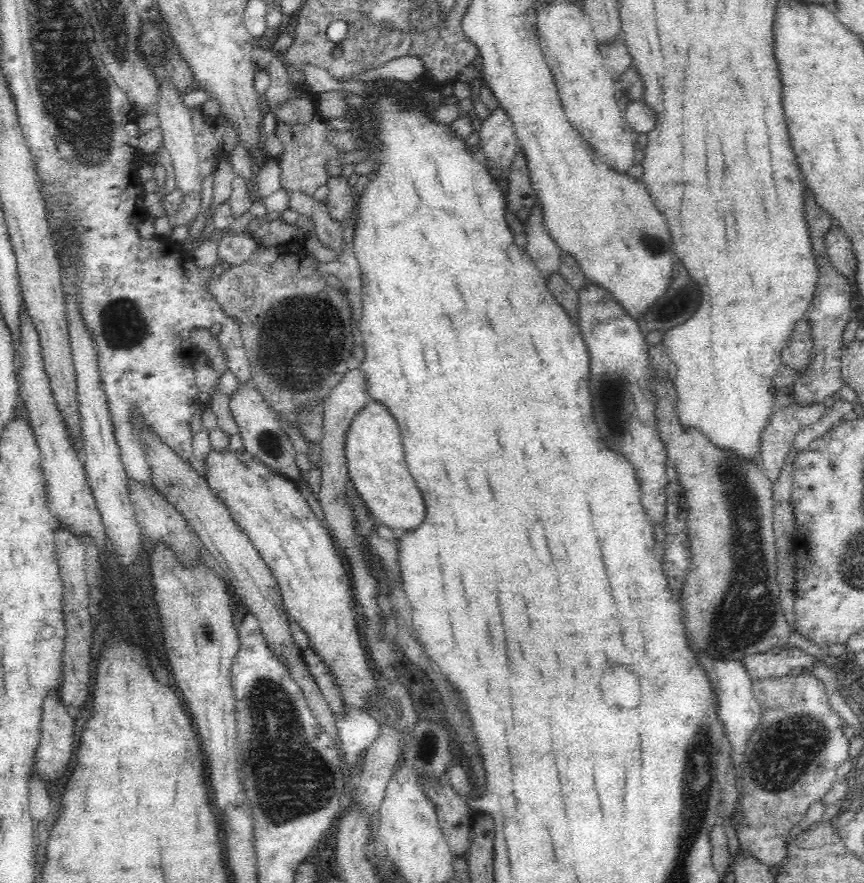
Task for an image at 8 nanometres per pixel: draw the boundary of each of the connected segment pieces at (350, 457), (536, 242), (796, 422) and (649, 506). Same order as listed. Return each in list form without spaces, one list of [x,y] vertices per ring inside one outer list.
[[[374,399],[366,403],[349,424],[345,446],[350,484],[378,524],[399,533],[420,526],[426,516],[424,500],[408,471],[400,427],[392,413]]]
[[[537,202],[523,223],[527,234],[525,252],[536,263],[540,274],[547,279],[548,276],[559,272],[561,249],[544,226],[543,210]]]
[[[792,396],[791,399],[793,403],[784,410],[772,412],[760,436],[761,450],[758,452],[758,458],[766,476],[773,484],[778,481],[783,465],[793,450],[796,434],[804,426],[818,422],[824,416],[824,412],[827,412],[822,402],[801,406]]]
[[[591,282],[577,291],[579,294],[579,331],[587,346],[589,362],[588,388],[592,390],[592,416],[596,420],[596,428],[600,432],[600,438],[604,444],[612,450],[626,457],[636,471],[636,481],[641,489],[641,504],[645,508],[645,514],[651,525],[660,525],[664,528],[666,517],[666,488],[668,478],[665,469],[668,464],[666,443],[660,439],[658,427],[656,427],[656,407],[650,393],[650,379],[652,373],[650,367],[650,345],[646,343],[645,335],[641,332],[639,324],[634,317],[620,306],[620,303],[601,286]]]

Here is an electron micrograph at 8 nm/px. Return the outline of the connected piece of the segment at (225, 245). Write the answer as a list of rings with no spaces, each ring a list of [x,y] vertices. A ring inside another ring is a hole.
[[[249,233],[229,234],[220,239],[217,264],[227,262],[230,265],[240,265],[259,247]]]

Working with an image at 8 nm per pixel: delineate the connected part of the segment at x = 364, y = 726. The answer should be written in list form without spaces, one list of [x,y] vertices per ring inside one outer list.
[[[344,707],[343,715],[335,715],[336,730],[341,748],[341,758],[352,770],[358,762],[358,756],[363,754],[367,748],[380,734],[380,724],[364,709],[348,709]]]

